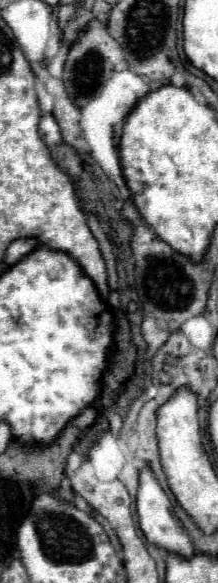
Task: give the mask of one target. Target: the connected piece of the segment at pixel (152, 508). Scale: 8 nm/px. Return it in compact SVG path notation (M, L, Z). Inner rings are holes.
M143 467L139 473L139 493L137 493L137 515L139 515L139 527L145 533L147 541L167 553L175 553L181 559L191 559L195 549L193 543L185 531L185 527L179 523L179 519L173 515L173 507L165 491L159 487L157 479L153 477L149 467Z

